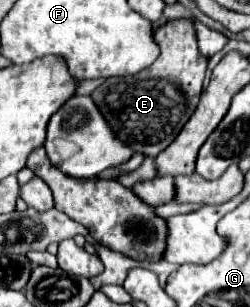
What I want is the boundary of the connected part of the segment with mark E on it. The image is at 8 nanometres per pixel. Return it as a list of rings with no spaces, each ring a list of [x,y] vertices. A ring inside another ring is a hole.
[[[177,18],[157,26],[155,40],[161,48],[161,56],[143,72],[121,78],[107,78],[91,98],[103,112],[113,132],[129,142],[135,152],[155,158],[163,152],[181,132],[199,104],[203,78],[209,56],[203,56],[197,46],[193,20]]]

